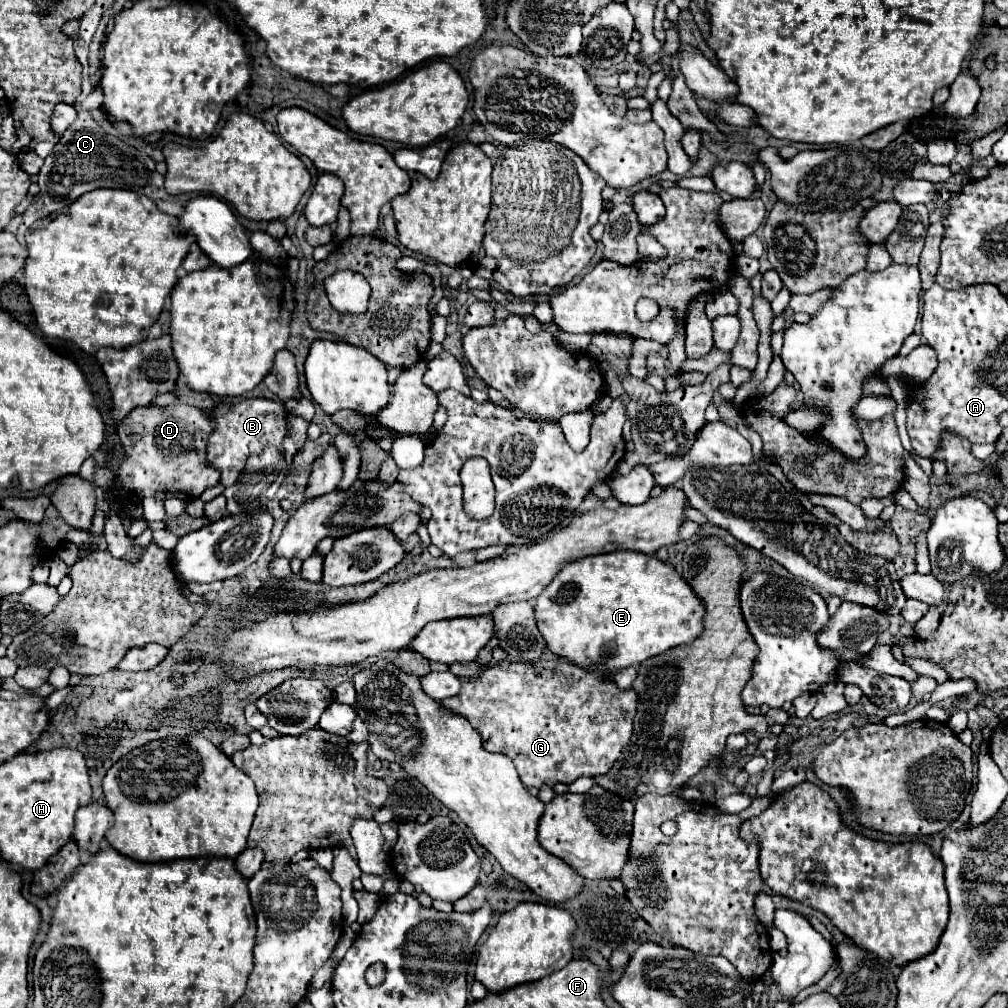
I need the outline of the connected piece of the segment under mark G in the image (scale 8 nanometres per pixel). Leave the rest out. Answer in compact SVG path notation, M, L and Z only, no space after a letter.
M538 659L534 663L502 661L486 667L474 681L464 681L462 689L440 705L454 715L466 717L480 733L486 751L510 757L518 769L520 781L526 787L540 789L544 783L550 787L556 783L570 785L578 777L608 773L622 749L630 743L636 693L632 689L620 689L612 679L598 677L562 659Z

